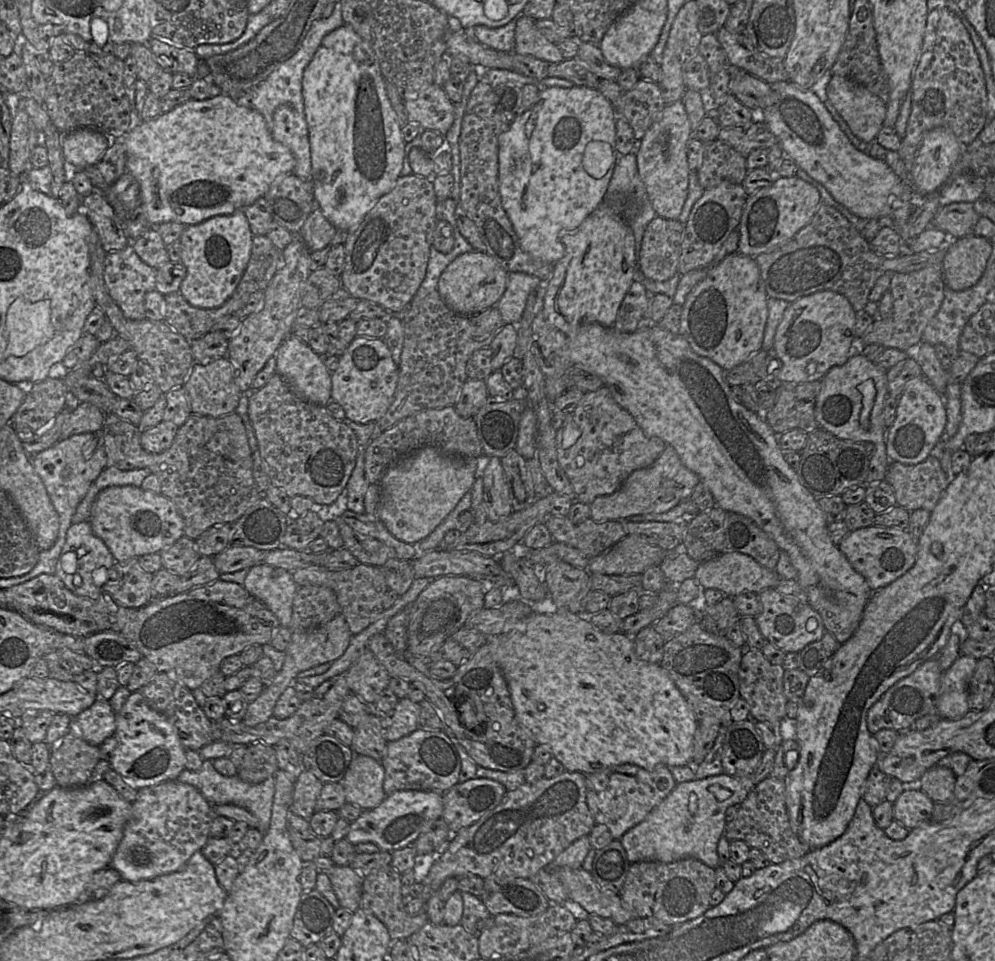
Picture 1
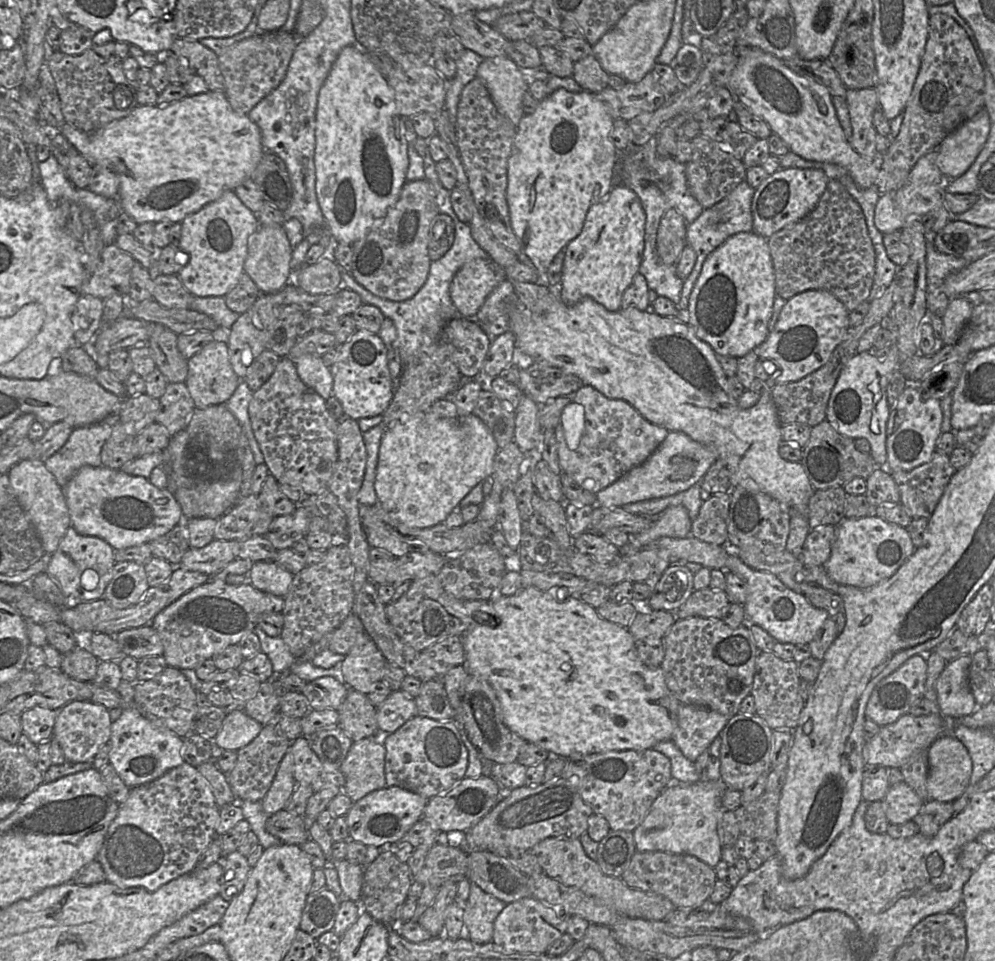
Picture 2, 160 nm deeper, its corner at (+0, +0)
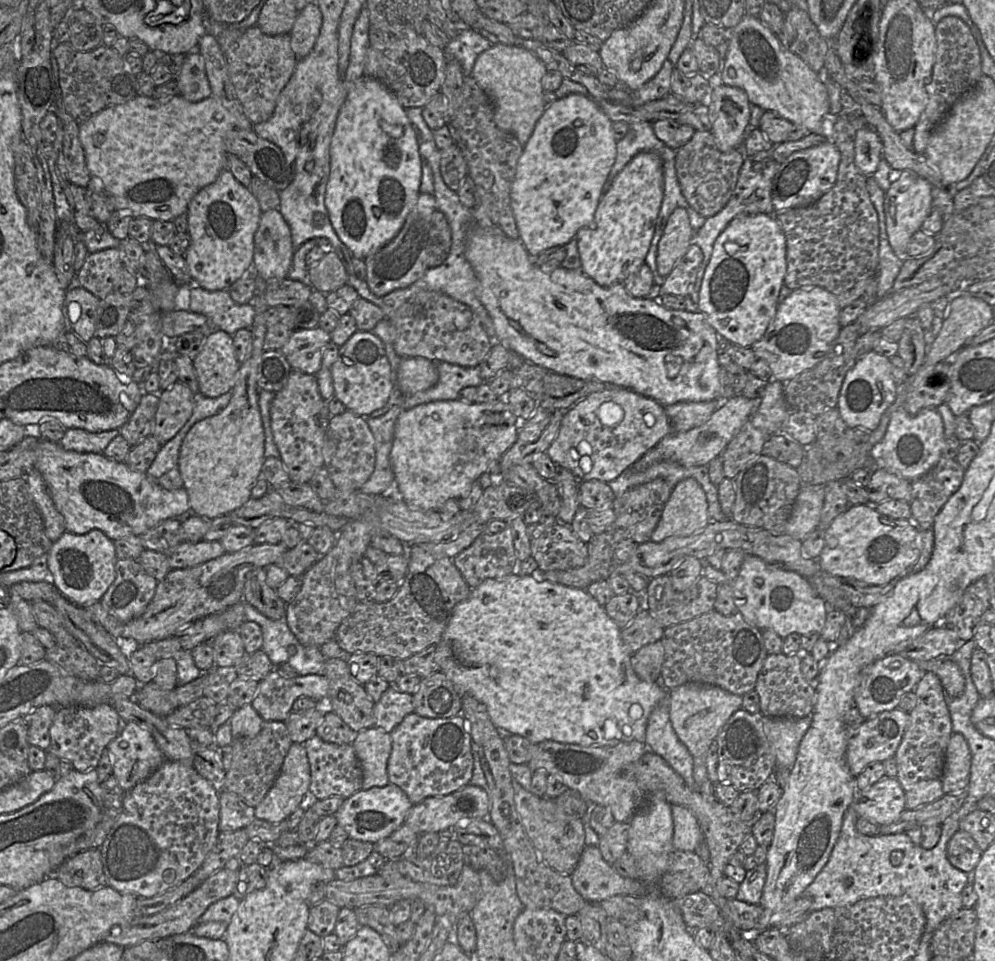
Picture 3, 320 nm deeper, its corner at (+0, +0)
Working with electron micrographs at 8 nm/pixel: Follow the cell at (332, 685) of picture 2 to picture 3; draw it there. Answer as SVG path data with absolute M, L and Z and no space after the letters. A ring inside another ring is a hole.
M274 669L259 682L253 708L264 721L286 721L293 703L301 696L325 704L329 682L326 676L309 674L294 678L282 677Z

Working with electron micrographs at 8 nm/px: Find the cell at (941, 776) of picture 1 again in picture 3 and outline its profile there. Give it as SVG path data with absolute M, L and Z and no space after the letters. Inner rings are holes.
M953 733L945 752L942 789L945 795L965 792L970 781L971 753L965 738Z

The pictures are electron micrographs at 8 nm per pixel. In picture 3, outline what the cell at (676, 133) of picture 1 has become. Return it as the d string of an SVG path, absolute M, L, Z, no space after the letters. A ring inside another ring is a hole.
M745 14L736 26L727 29L730 29L730 40L723 61L722 84L743 89L750 103L765 111L775 111L793 124L805 127L810 133L822 135L823 120L830 115L830 103L821 76L800 57L784 48L777 35L764 26L758 16Z

